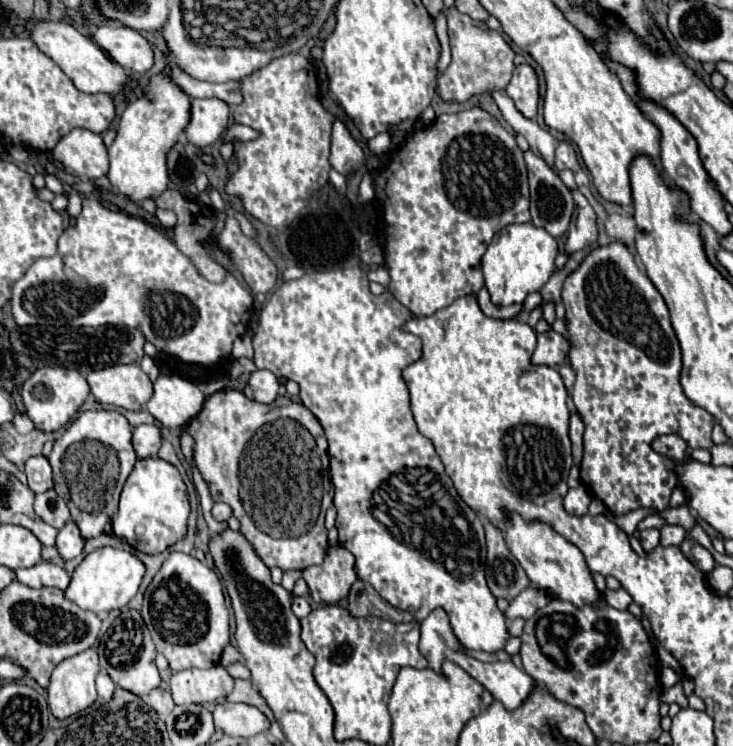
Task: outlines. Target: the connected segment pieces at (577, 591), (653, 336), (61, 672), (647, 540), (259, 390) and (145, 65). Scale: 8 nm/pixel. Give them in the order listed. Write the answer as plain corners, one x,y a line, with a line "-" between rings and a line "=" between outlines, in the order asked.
514,513
504,523
504,533
506,533
508,549
518,559
532,585
550,593
554,599
570,601
576,607
586,607
600,601
600,591
594,585
584,555
580,553
580,549
576,549
576,545
560,537
552,527
544,523
526,523
520,515
=
620,241
616,243
610,243
606,247
596,247
590,251
590,255
582,261
582,265
566,279
564,283
564,289
562,289
562,299
564,299
564,307
566,307
566,339
570,343
570,353
568,353
568,359
570,359
570,367
574,369
576,373
576,381
574,381
574,389
572,389
572,399
574,399
574,405
578,409
578,413
582,415
582,421
586,423
586,431
584,431
584,459
580,463
580,477
582,477
582,483
588,491
592,491
592,495
596,495
612,515
626,515
634,509
640,509
640,507
654,507
658,513
662,513
666,507
668,507
668,501
670,501
670,495
672,491
676,489
678,485
678,477
676,477
676,461
670,461
668,457
656,453
652,449
652,441
658,437
658,435
664,435
664,433
676,433
680,435
682,439
686,439
688,445
692,447
704,447
704,449
710,449
714,443
710,439
710,433
712,433
712,427
716,423
716,419
706,411
706,409
700,409
696,407
682,391
680,387
680,371
682,371
682,355
680,355
680,345
678,345
678,339
676,339
676,333
670,325
670,315
668,315
668,307
662,299
662,295
656,291
656,287
652,285
652,281
646,277
646,273
636,265
636,259
632,255
632,251
628,251
628,247
=
88,649
84,653
78,653
70,659
64,659
52,673
52,681
48,687
48,707
52,715
60,721
68,719
74,713
80,713
88,709
90,705
96,703
98,693
96,693
96,675
98,675
98,653
94,649
=
644,529
644,531
640,531
640,543
642,543
642,549
650,553
660,543
660,531
658,529
=
256,369
250,375
248,385
254,391
254,399
260,401
260,403
272,403
278,397
280,383
278,383
278,379
268,369
=
100,25
92,37
110,57
132,73
146,73
154,65
154,51
148,39
128,27

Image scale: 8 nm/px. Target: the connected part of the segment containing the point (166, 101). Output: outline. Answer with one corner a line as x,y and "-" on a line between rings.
170,65
162,73
152,75
146,89
134,97
120,117
120,127
114,143
108,147
110,155
110,183
134,203
150,197
156,199
168,188
168,169
166,158
168,151
178,141
180,133
190,121
190,99
188,95
172,81

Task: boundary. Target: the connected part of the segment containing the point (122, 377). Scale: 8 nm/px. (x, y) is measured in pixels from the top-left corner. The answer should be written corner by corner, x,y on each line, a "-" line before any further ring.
112,365
92,371
86,377
92,395
102,405
114,405
128,411
140,411
152,397
152,381
136,365

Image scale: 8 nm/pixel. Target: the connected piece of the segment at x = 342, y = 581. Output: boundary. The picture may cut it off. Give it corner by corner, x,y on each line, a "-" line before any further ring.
340,545
330,547
322,565
308,567
304,571
304,579
314,603
338,603
348,597
348,589
358,579
352,565
352,553

